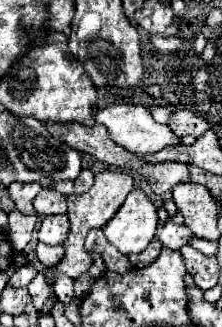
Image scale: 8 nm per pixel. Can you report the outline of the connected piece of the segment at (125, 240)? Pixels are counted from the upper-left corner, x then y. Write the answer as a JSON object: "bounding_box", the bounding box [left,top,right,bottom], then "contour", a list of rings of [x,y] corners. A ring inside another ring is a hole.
{"bounding_box":[104,190,158,254],"contour":[[[132,190],[120,210],[104,224],[104,234],[112,246],[116,246],[122,254],[138,254],[142,252],[156,234],[158,216],[154,202],[142,192]]]}

